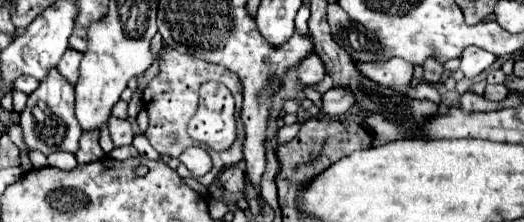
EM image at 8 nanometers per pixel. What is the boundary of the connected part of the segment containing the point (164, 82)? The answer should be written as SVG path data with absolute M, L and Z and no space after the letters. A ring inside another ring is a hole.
M167 48L167 54L161 58L161 72L147 84L147 88L143 90L143 102L145 102L145 110L149 114L149 128L145 132L145 136L149 138L151 146L161 154L161 156L171 156L171 158L179 158L187 148L191 148L193 140L187 134L187 122L193 118L193 112L197 112L197 100L199 100L199 86L203 82L216 81L223 82L231 92L235 99L235 119L237 126L237 140L233 142L233 148L227 148L225 152L213 152L209 148L205 148L213 160L213 168L205 174L205 176L195 176L191 170L187 170L183 164L177 168L179 176L191 176L197 182L209 186L217 174L227 168L237 164L239 160L243 160L243 140L244 130L241 122L240 113L243 104L243 88L236 74L229 71L223 66L217 64L207 64L195 56L189 54L179 54L173 48Z

